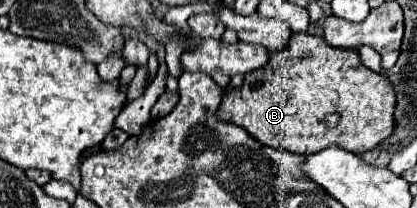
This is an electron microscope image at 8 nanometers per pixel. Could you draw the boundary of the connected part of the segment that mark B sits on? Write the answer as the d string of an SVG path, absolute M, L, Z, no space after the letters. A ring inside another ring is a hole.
M293 33L287 49L275 53L269 59L267 67L261 67L245 75L245 83L239 91L231 89L223 95L217 115L223 121L233 121L235 125L247 129L263 145L271 145L275 149L299 155L309 155L333 143L339 143L353 153L367 153L369 149L375 149L395 131L393 111L395 111L393 85L385 75L367 69L361 63L357 49L337 49L327 45L323 37L313 37L309 33ZM331 113L339 113L339 123L335 127L327 127L325 123L325 117Z

